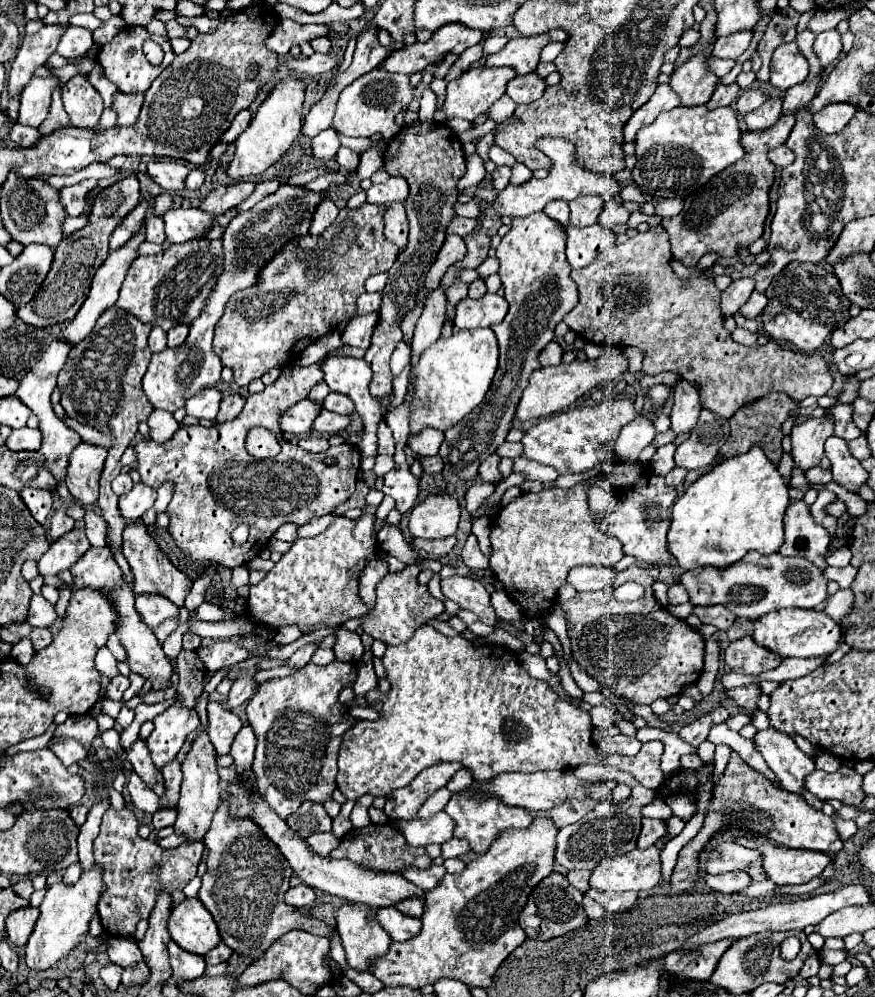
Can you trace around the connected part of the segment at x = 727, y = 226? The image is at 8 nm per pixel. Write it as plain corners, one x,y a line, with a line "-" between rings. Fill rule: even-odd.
781,116
779,122
767,130
743,134
741,146
745,148
745,156
711,178
711,182
707,182
703,188
689,194
683,200
683,210
677,216
663,218
661,226
669,234
673,258
681,260
685,266
695,266
699,258
709,252
717,252
719,258
733,258
739,246
749,246
761,238
763,222
769,212
767,192
775,174
775,166
769,162
767,152
785,144
793,124
793,116

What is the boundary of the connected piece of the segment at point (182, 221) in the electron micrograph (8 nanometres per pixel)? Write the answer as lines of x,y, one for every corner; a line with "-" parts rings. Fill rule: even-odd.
199,208
169,210
163,218
165,218
167,240
179,242
179,244
201,238
201,234
209,230
217,220
215,214
207,214
205,210
199,210

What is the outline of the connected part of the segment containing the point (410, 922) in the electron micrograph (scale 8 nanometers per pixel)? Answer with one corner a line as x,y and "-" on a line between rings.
393,906
379,908
375,912
375,918
387,930
387,934
393,940
399,940
399,942
409,940
409,938
415,938
415,934
419,934
419,930
421,930
421,920
415,920
411,916
405,916
399,910
395,910

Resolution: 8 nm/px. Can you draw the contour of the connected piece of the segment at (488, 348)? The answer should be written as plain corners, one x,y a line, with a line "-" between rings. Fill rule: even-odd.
491,328
459,330
447,340
429,346
415,368
415,404
411,408
411,432
425,426
447,430
479,406
497,370
497,338

